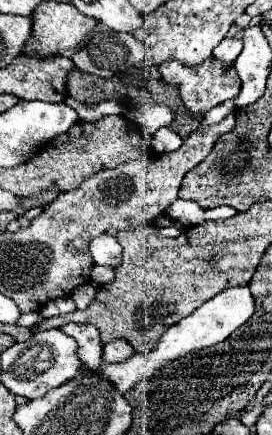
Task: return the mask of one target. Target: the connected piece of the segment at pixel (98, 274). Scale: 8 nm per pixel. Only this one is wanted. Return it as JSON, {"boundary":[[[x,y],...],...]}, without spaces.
{"boundary":[[[94,266],[92,272],[90,272],[90,278],[92,278],[92,282],[96,282],[96,284],[102,286],[106,282],[112,282],[114,280],[114,270],[102,268],[102,266]]]}

